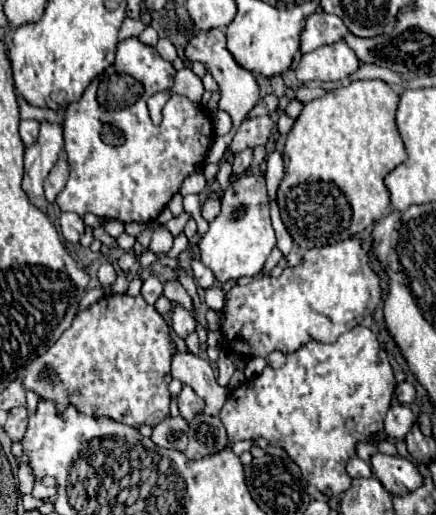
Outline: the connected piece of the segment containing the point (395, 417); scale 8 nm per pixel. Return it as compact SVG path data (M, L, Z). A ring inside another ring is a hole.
M392 405L384 419L384 429L388 437L404 439L414 423L416 423L416 417L412 415L408 405Z

